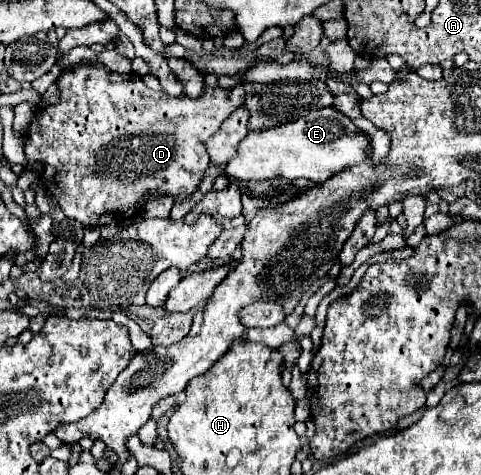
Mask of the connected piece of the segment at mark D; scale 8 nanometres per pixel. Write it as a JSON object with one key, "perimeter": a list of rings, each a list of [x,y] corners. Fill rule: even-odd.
{"perimeter":[[[84,63],[84,65],[74,65],[74,67],[70,67],[70,69],[64,69],[64,71],[60,73],[60,77],[58,77],[56,83],[58,83],[58,89],[60,89],[60,93],[62,93],[62,95],[60,95],[60,103],[58,103],[58,105],[52,105],[52,107],[42,107],[42,109],[36,113],[36,117],[32,119],[30,129],[28,129],[26,159],[28,159],[30,163],[34,163],[34,161],[44,163],[44,173],[50,173],[50,175],[42,175],[42,177],[40,177],[40,179],[42,179],[42,185],[44,185],[48,191],[52,191],[54,199],[58,201],[58,205],[62,207],[62,211],[64,211],[66,217],[72,217],[72,219],[80,221],[80,223],[86,225],[86,227],[110,225],[110,223],[122,221],[122,217],[128,219],[128,217],[140,213],[140,209],[142,209],[142,205],[144,205],[146,201],[154,199],[154,197],[160,197],[160,195],[172,195],[176,201],[188,199],[188,197],[196,191],[196,187],[198,187],[198,183],[202,181],[204,171],[206,171],[206,167],[208,167],[208,163],[210,163],[208,151],[206,151],[206,145],[204,145],[206,139],[208,139],[212,133],[216,133],[216,131],[220,129],[222,121],[224,121],[232,111],[236,111],[240,105],[244,105],[244,87],[242,87],[242,85],[236,85],[236,87],[232,87],[232,89],[222,89],[222,87],[210,89],[210,87],[204,87],[202,95],[196,97],[196,99],[190,99],[190,97],[186,97],[186,95],[184,95],[184,97],[170,97],[170,95],[166,95],[164,91],[152,91],[152,89],[148,89],[136,73],[124,73],[124,75],[120,75],[120,73],[108,71],[108,69],[102,67],[102,65],[86,65],[86,63]]]}

